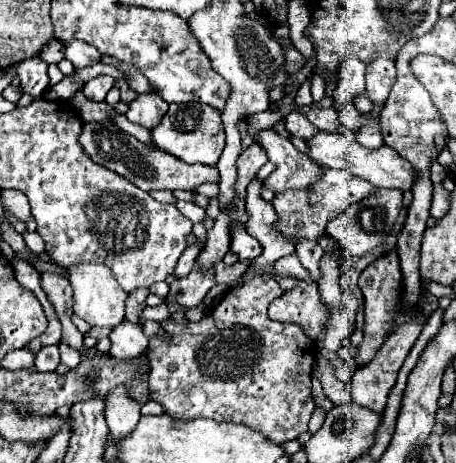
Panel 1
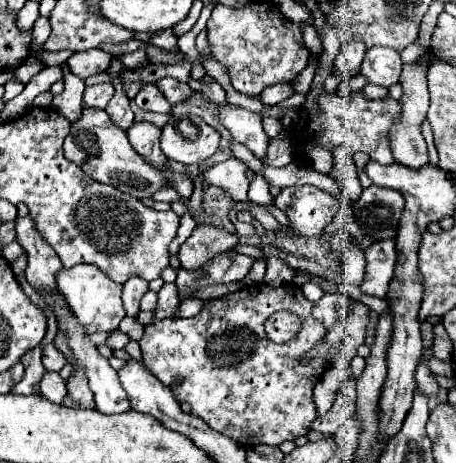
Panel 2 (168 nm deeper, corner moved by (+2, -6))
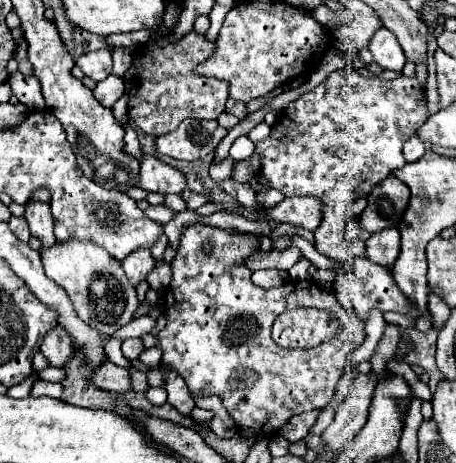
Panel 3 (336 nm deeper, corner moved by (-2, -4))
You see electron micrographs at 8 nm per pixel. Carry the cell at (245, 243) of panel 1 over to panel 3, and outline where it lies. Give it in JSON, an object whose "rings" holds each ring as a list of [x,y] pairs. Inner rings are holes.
{"rings":[[[267,269],[267,271],[255,271],[253,273],[253,283],[263,287],[263,289],[279,287],[279,285],[283,285],[283,281],[289,281],[289,273],[287,271]]]}

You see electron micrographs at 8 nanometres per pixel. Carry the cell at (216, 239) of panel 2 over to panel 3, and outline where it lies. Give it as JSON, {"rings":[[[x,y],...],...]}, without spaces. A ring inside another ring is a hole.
{"rings":[[[203,223],[191,225],[181,235],[177,257],[171,261],[173,277],[169,287],[163,291],[163,313],[167,317],[167,325],[157,335],[157,347],[163,351],[161,363],[177,371],[185,379],[191,393],[201,397],[221,397],[237,427],[251,427],[257,437],[269,437],[277,433],[294,415],[323,409],[335,397],[335,387],[343,371],[349,367],[353,351],[364,342],[366,334],[365,324],[354,310],[344,309],[333,293],[325,291],[315,281],[289,281],[273,289],[261,289],[253,285],[251,269],[245,267],[245,259],[255,251],[259,251],[259,239],[253,233],[229,233],[225,229],[215,229]],[[207,241],[213,245],[211,253],[203,253],[203,243]],[[291,307],[311,307],[335,313],[341,323],[341,333],[333,341],[321,343],[315,349],[279,347],[271,339],[271,325]]]}

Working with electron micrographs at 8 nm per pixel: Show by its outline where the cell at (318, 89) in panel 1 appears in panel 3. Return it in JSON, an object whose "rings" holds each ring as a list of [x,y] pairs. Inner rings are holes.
{"rings":[[[241,1],[227,13],[215,45],[213,59],[207,59],[205,67],[197,71],[229,81],[229,97],[249,103],[289,79],[315,69],[331,47],[331,35],[327,29],[323,33],[323,25],[307,9],[293,7],[285,1]]]}

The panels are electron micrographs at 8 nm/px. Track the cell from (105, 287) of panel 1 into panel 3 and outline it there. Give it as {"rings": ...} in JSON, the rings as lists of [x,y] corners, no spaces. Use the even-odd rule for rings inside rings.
{"rings":[[[71,239],[55,243],[51,245],[51,249],[43,249],[41,255],[47,277],[51,277],[59,287],[65,289],[65,293],[71,297],[71,303],[75,305],[75,313],[83,321],[87,321],[87,325],[99,331],[101,337],[107,339],[129,323],[139,305],[135,287],[127,281],[121,263],[115,261],[103,247],[93,245],[93,241]]]}

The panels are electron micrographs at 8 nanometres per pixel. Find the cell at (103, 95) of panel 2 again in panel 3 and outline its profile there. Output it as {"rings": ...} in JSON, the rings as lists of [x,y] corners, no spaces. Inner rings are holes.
{"rings":[[[109,75],[107,79],[103,79],[101,83],[97,83],[97,87],[93,89],[95,99],[103,105],[103,107],[113,107],[115,101],[125,93],[125,83],[121,77]]]}

